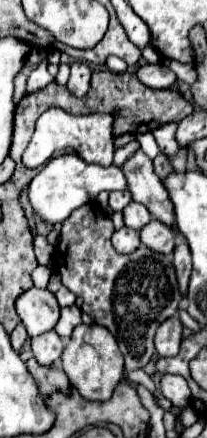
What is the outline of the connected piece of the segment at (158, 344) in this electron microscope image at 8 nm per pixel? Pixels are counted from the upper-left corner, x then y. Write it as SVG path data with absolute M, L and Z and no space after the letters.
M173 316L165 320L163 326L159 326L155 334L155 350L161 358L173 358L175 354L179 354L179 346L183 340L181 332L183 332L183 324L179 322L179 316Z

